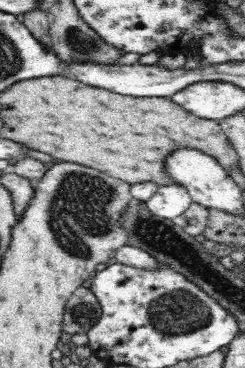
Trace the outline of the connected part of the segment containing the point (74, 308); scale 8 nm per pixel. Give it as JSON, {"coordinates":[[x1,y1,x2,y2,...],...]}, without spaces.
{"coordinates":[[80,286,66,302,62,329,71,336,88,333,101,315,102,306,92,288]]}

